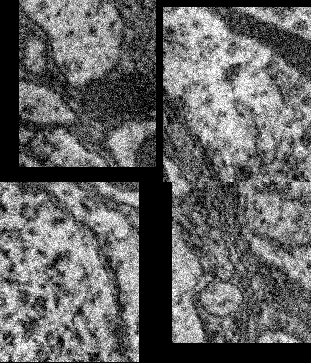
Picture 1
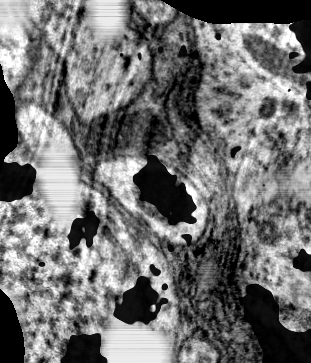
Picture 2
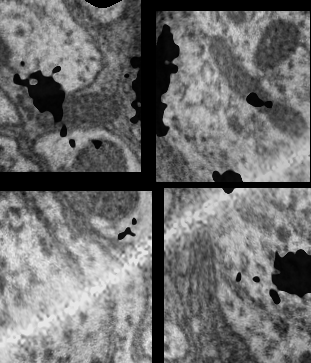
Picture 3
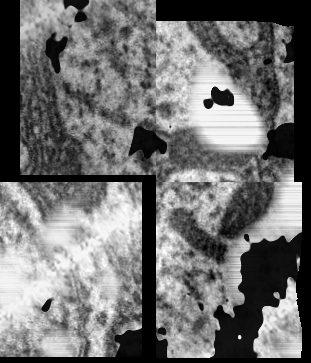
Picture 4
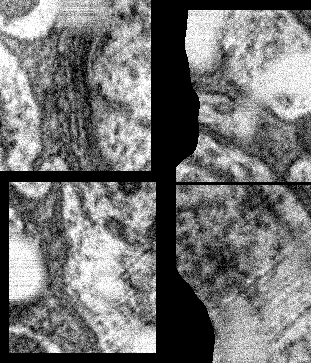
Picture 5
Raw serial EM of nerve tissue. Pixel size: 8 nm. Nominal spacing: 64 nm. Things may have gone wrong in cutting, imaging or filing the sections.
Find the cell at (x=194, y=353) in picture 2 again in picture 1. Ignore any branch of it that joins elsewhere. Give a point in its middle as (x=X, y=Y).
(x=221, y=298)

